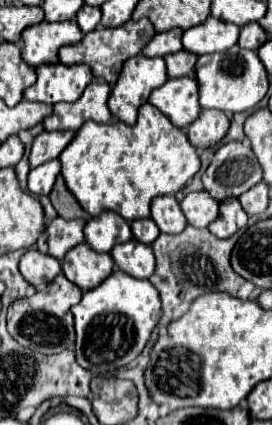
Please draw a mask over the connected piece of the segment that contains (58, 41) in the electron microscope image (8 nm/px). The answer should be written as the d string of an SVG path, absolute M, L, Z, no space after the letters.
M69 20L69 22L41 22L35 26L29 26L21 34L21 58L37 68L41 64L53 64L59 62L57 52L65 44L75 44L83 38L81 28Z

